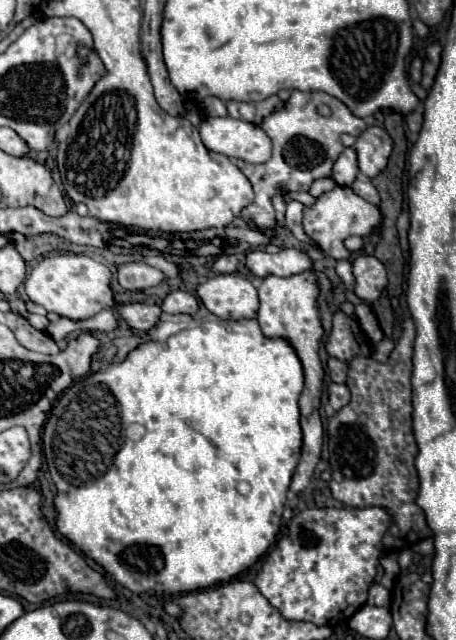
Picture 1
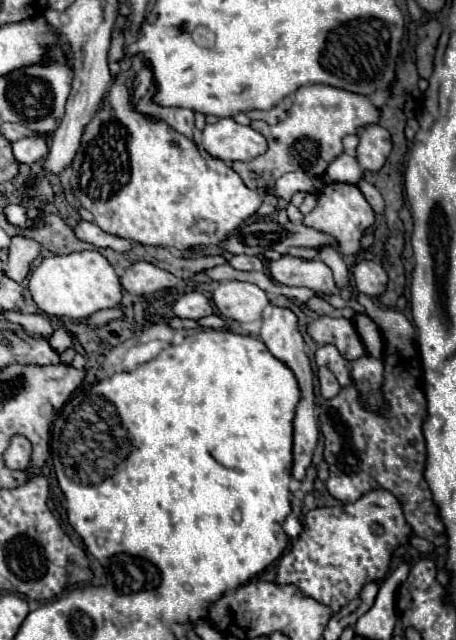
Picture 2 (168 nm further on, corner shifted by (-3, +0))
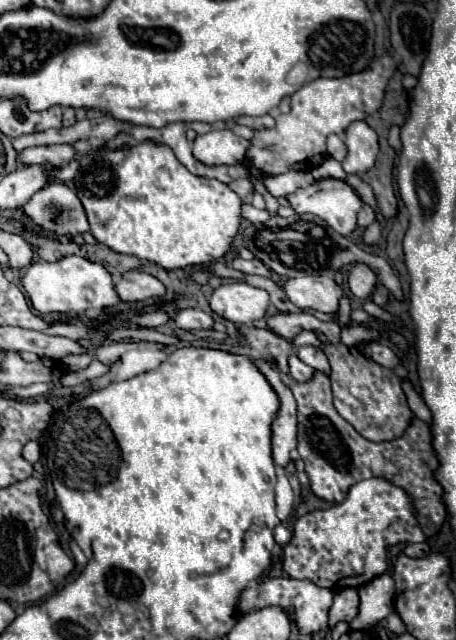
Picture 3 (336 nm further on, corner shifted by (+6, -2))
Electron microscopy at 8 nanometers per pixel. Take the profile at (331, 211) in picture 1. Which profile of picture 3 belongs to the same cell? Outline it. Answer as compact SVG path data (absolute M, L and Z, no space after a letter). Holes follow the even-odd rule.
M317 180L309 186L313 196L321 196L313 204L317 216L325 216L325 222L341 236L349 236L357 228L357 212L361 210L361 198L343 180Z

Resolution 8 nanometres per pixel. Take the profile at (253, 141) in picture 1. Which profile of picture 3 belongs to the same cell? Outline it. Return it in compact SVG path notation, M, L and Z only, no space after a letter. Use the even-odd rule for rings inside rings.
M211 130L199 134L193 142L193 156L203 164L227 164L235 166L245 160L249 140L239 138L231 130Z

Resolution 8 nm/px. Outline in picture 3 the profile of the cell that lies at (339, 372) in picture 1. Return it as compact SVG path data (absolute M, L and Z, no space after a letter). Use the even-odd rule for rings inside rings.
M303 346L297 350L297 356L309 364L313 370L317 372L323 372L323 374L331 374L331 368L329 368L329 362L327 362L327 356L319 350L319 348L313 348L313 346Z

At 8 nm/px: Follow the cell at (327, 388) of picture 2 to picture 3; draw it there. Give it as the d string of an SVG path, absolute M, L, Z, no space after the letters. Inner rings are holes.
M291 356L289 358L289 370L291 370L291 376L297 380L297 382L309 382L315 374L313 368L309 368L307 364L303 364L297 356Z

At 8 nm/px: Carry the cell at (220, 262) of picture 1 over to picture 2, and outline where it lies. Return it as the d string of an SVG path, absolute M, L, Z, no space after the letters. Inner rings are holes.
M240 254L240 256L234 256L230 260L230 266L234 266L236 270L264 270L264 264L258 256L246 256L246 254Z

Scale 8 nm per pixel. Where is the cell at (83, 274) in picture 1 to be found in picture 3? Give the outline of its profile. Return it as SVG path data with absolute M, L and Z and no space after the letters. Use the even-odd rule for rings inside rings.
M65 256L57 262L33 262L23 276L23 288L33 308L41 314L85 314L87 310L103 310L119 302L111 274L101 264L81 256Z

